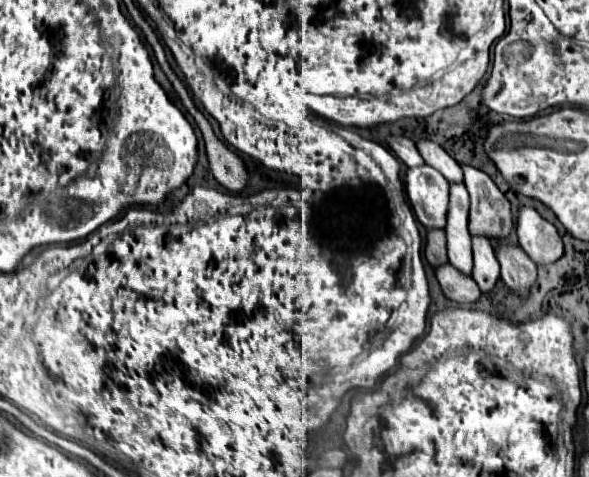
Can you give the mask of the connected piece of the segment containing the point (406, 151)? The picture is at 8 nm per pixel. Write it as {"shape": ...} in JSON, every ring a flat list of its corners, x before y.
{"shape":[[389,135,387,137,389,147,393,149,393,153,407,165,407,167,415,167,415,165,423,165,423,157,417,153,417,147,411,139,403,137,403,135]]}

